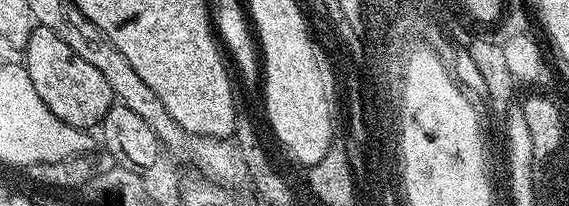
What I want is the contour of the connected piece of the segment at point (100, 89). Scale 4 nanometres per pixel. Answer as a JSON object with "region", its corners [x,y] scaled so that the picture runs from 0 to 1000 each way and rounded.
{"region":[[[63,126],[53,165],[51,204],[39,248],[39,291],[51,350],[53,393],[67,447],[74,495],[127,621],[162,631],[183,578],[183,558],[197,529],[200,471],[193,437],[193,398],[179,379],[174,340],[165,340],[151,282],[130,262],[95,146]]]}

